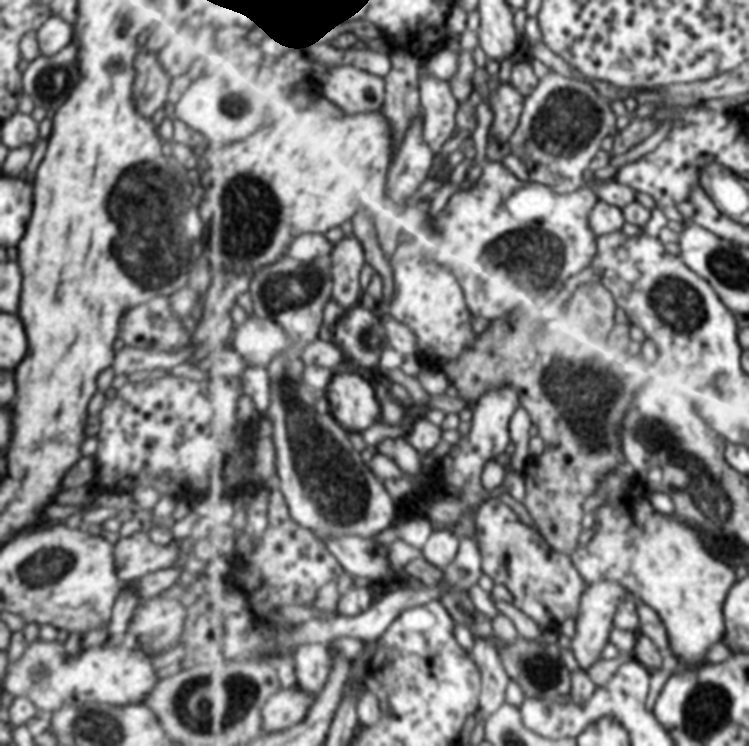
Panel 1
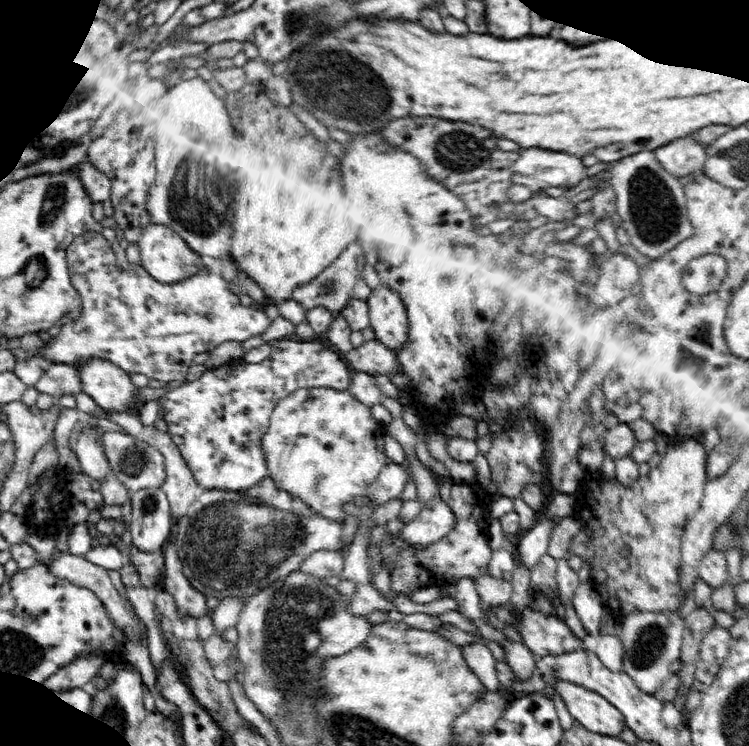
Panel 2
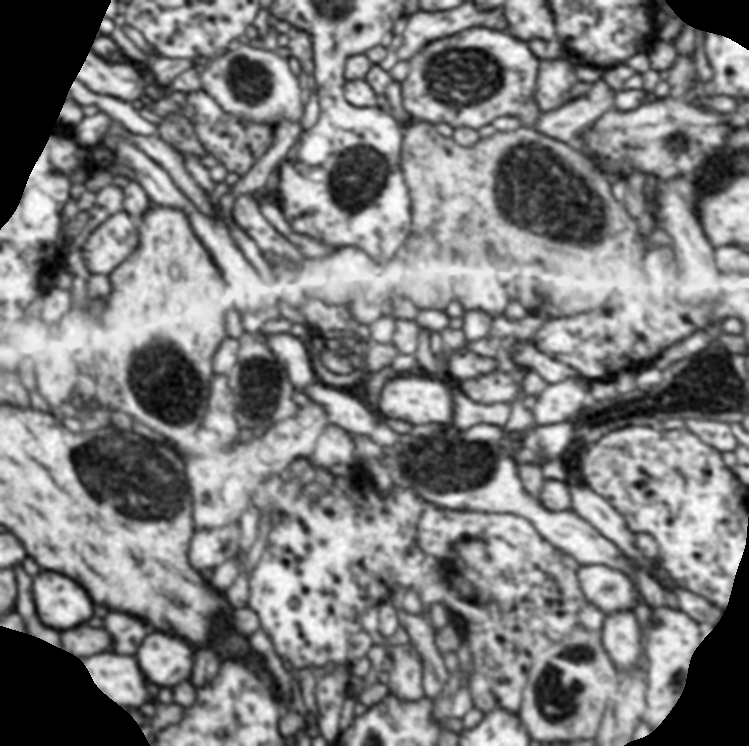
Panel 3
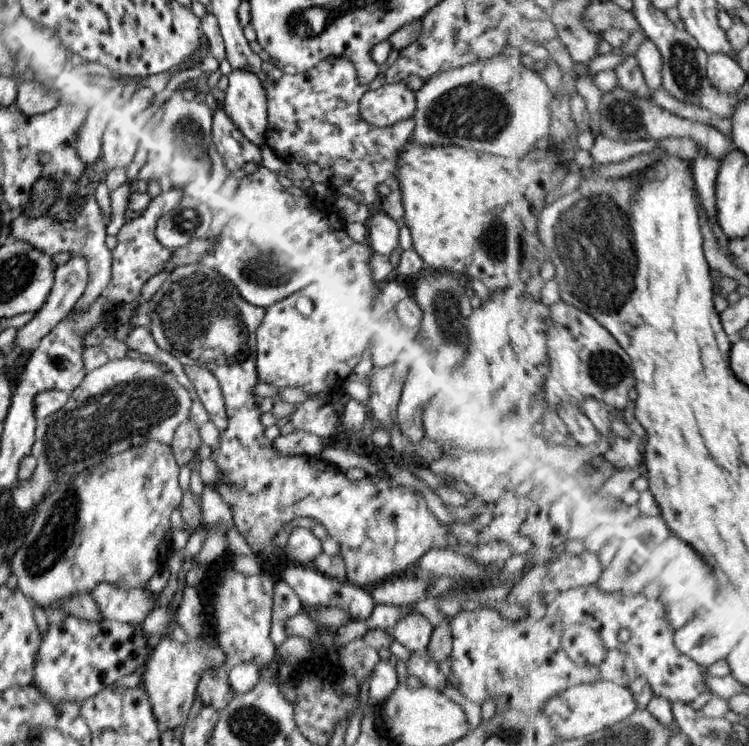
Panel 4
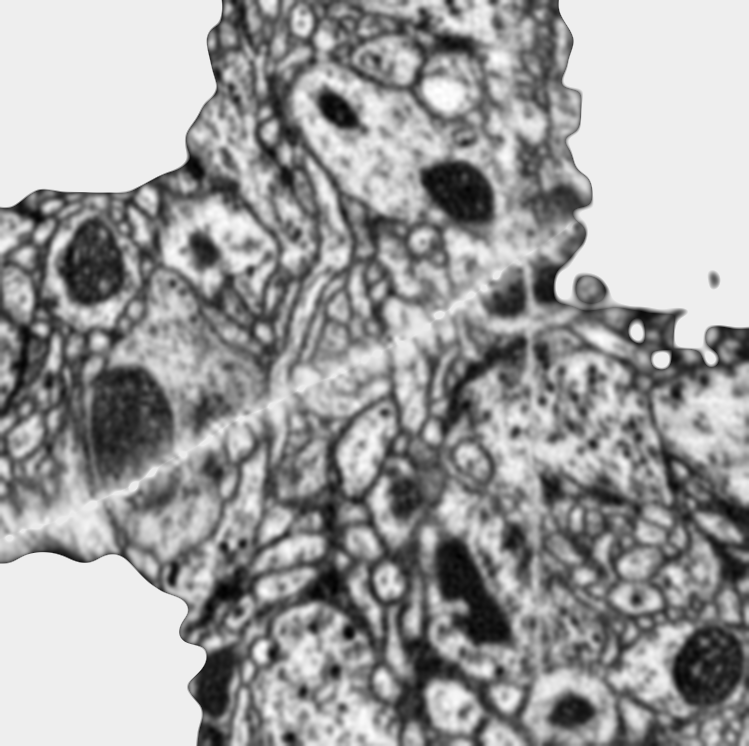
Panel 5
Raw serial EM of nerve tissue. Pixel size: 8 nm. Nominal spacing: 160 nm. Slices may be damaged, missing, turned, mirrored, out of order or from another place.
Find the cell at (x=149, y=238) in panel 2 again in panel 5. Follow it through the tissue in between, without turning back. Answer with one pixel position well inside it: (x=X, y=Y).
(x=391, y=61)

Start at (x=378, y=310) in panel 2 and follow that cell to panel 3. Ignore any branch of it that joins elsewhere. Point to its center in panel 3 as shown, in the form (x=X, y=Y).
(x=416, y=400)

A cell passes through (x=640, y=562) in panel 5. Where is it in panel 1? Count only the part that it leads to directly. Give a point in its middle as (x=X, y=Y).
(x=135, y=556)

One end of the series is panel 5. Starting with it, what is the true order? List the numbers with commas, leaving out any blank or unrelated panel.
5, 3, 1, 4, 2

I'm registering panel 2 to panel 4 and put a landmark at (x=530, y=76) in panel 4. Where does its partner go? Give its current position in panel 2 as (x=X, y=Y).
(x=172, y=97)

